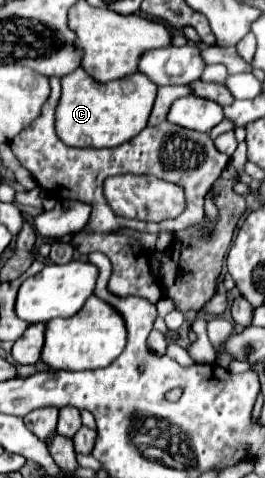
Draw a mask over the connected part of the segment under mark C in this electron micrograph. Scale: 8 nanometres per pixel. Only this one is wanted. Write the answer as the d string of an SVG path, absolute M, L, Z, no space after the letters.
M83 67L61 79L61 99L55 113L55 129L71 147L119 147L147 127L157 85L145 73L127 75L117 81L99 83Z

